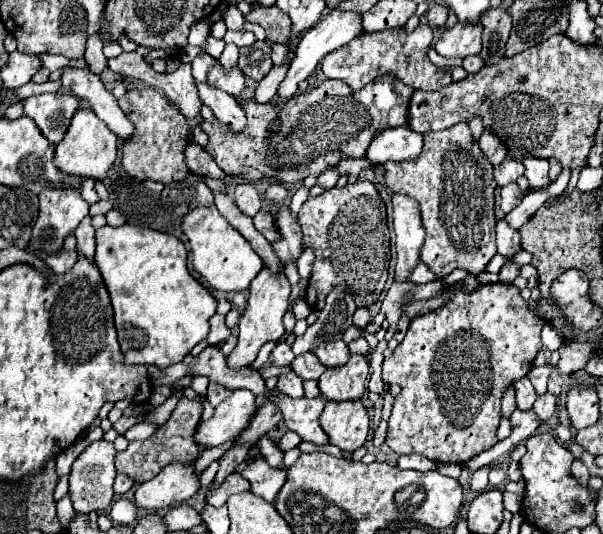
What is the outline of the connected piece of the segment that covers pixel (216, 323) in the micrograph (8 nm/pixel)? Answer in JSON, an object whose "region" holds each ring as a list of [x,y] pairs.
{"region":[[[216,314],[216,316],[212,316],[212,320],[210,320],[210,332],[207,340],[210,342],[210,345],[218,344],[218,342],[224,342],[224,340],[230,336],[230,332],[232,332],[232,330],[226,326],[224,316]]]}

